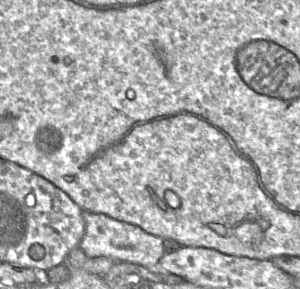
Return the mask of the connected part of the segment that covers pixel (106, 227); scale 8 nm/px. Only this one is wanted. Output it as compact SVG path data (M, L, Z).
M81 211L85 232L79 248L88 259L107 257L114 261L132 263L146 268L157 268L164 255L162 238L145 232L137 225L111 218L105 214Z

